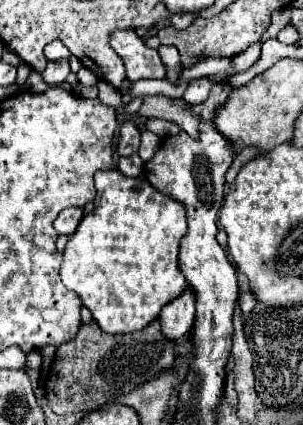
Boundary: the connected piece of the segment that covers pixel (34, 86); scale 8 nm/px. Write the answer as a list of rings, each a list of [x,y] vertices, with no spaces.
[[[32,72],[32,74],[28,76],[28,80],[26,80],[26,88],[28,88],[30,92],[44,92],[44,90],[48,90],[48,84],[42,82],[42,76],[40,76],[38,72]]]

